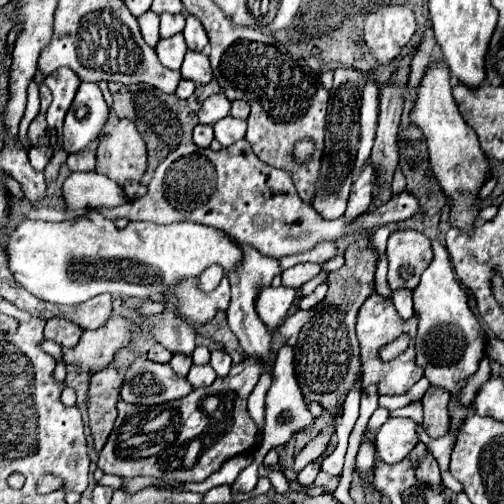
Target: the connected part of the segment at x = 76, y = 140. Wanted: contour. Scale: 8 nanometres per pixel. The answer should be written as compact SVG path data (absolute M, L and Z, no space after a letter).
M82 82L64 120L64 150L68 154L88 148L94 140L108 134L108 120L112 112L106 104L98 84Z

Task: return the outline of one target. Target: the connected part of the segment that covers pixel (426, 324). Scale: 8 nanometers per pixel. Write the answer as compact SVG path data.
M432 240L432 252L434 258L424 270L420 284L414 288L414 312L420 316L416 362L424 368L424 374L432 386L456 392L462 382L476 372L478 362L484 356L484 340L480 340L482 328L468 308L468 294L456 280L448 250L438 240Z

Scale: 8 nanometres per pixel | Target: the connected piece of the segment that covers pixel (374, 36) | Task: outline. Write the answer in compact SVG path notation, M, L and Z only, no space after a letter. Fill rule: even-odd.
M384 6L366 16L364 40L378 64L388 64L410 42L414 30L416 20L410 6Z

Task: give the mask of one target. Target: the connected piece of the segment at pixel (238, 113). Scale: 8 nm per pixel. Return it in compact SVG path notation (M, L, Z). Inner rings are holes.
M234 100L234 102L232 102L230 116L240 118L240 120L246 120L246 118L248 118L248 114L250 114L250 108L248 108L248 104L246 104L244 100Z

